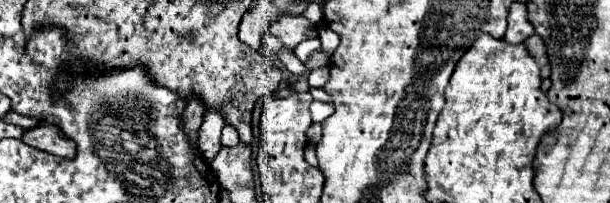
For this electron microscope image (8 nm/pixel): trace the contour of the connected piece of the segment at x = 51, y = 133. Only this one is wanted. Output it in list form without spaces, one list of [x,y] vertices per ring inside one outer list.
[[[40,123],[34,129],[24,131],[22,141],[30,147],[48,151],[56,157],[74,157],[76,153],[76,145],[72,139],[68,139],[60,127],[56,125],[48,125],[48,123]]]

